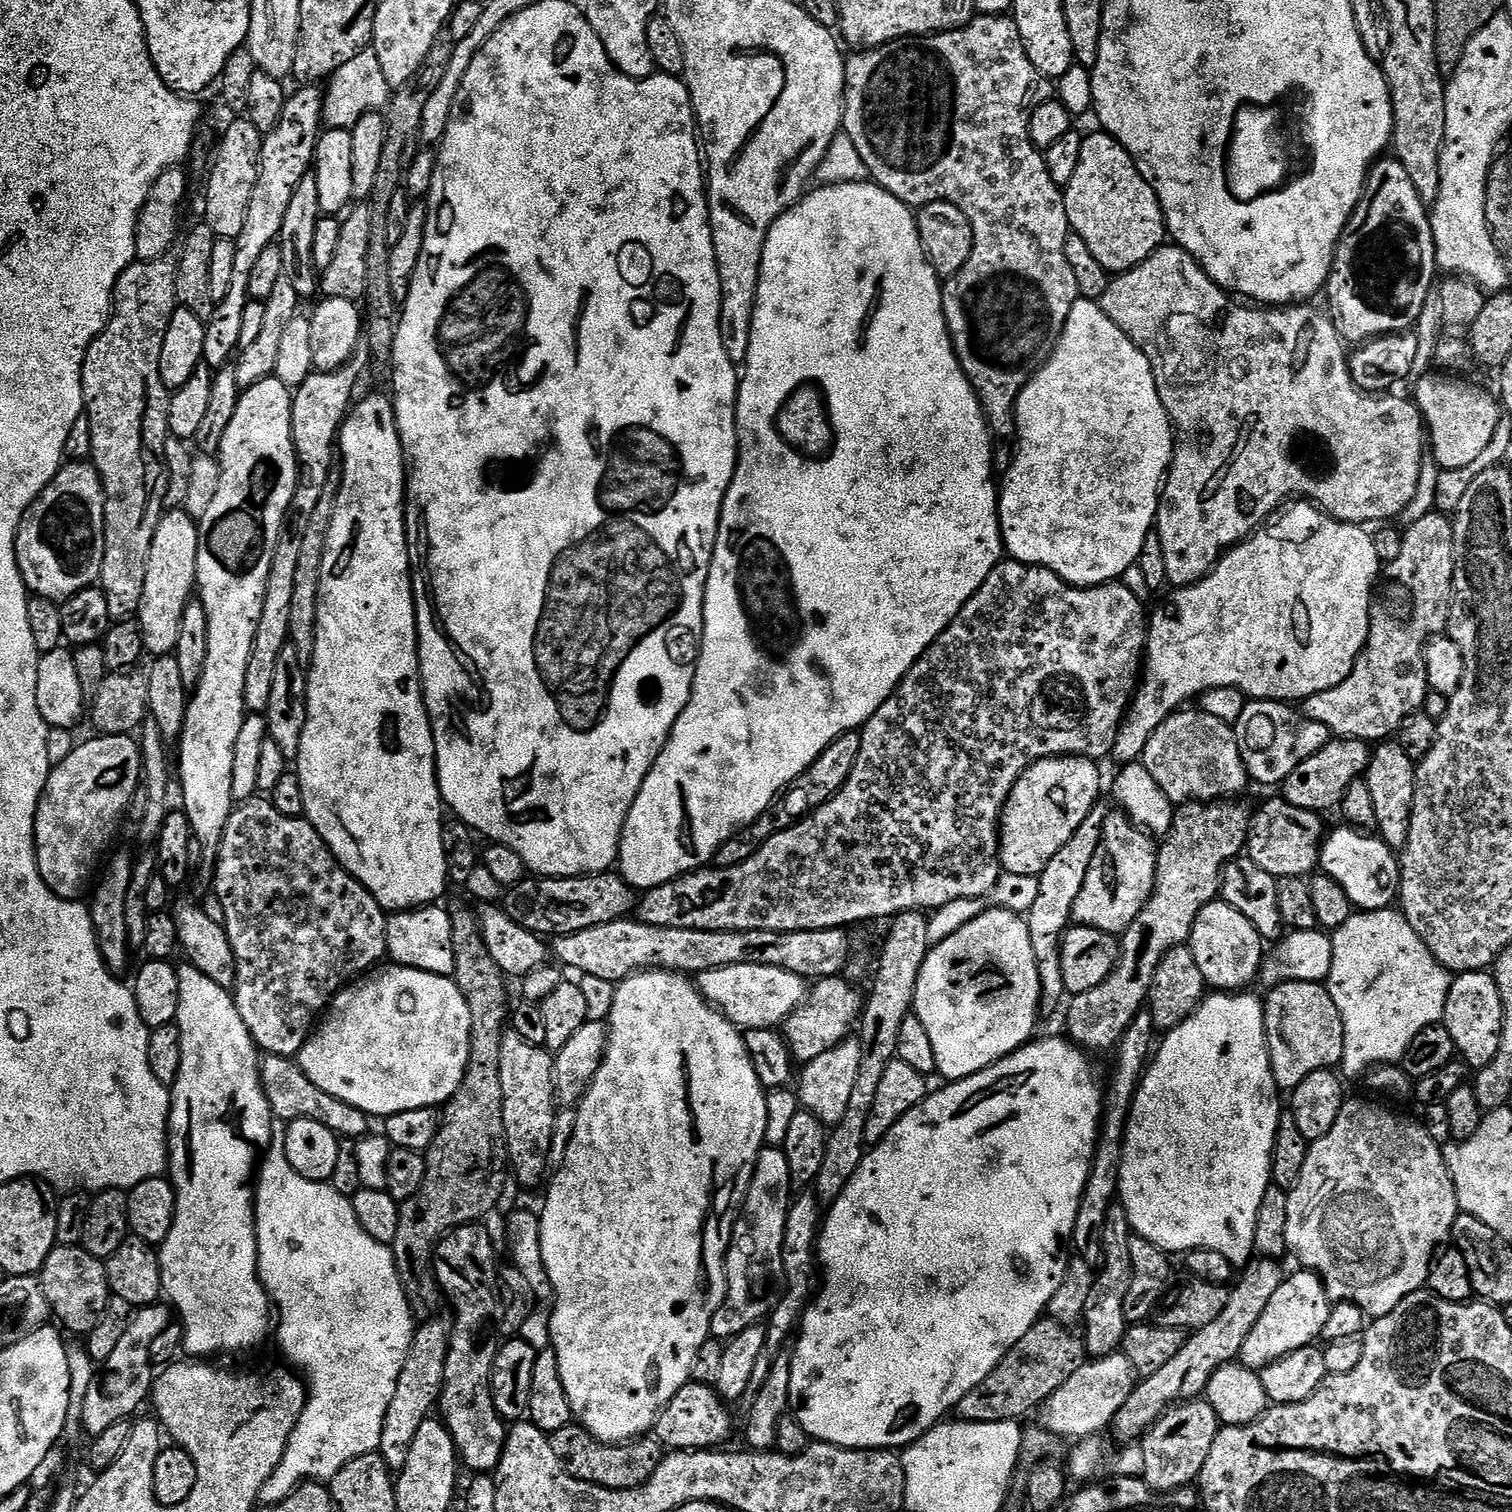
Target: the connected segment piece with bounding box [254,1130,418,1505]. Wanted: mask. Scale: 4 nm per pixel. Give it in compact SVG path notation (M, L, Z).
M276 1130L272 1133L272 1144L258 1168L258 1183L254 1188L254 1199L256 1201L256 1241L258 1242L256 1270L260 1273L264 1289L268 1291L271 1303L278 1313L278 1324L279 1320L281 1324L280 1348L284 1351L285 1358L289 1360L287 1363L302 1373L308 1390L308 1405L302 1410L302 1414L290 1434L286 1454L282 1454L282 1462L278 1462L274 1474L270 1478L266 1478L266 1486L262 1486L260 1491L259 1503L265 1505L282 1502L292 1491L300 1487L302 1482L331 1481L332 1476L338 1474L338 1470L342 1470L342 1466L346 1466L346 1462L379 1449L386 1410L390 1410L390 1398L394 1398L394 1386L398 1382L398 1374L402 1374L402 1366L406 1362L406 1354L412 1345L412 1336L416 1333L418 1320L412 1317L413 1301L405 1292L404 1283L400 1281L391 1247L370 1238L370 1234L366 1234L366 1230L362 1230L352 1209L351 1199L335 1192L331 1183L307 1180L297 1174L294 1166L290 1166L290 1162L286 1158L283 1131Z

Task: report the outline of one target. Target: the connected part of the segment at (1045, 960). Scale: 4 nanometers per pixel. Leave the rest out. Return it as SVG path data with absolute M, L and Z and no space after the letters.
M1097 802L1086 814L1082 826L1074 830L1070 842L1050 858L1046 870L1042 870L1038 882L1038 898L1026 915L1030 930L1030 946L1034 946L1034 962L1038 966L1040 979L1040 1011L1046 1017L1056 1012L1056 1007L1063 1005L1066 1000L1066 982L1062 982L1060 959L1062 950L1060 943L1064 934L1073 923L1072 911L1078 893L1082 891L1082 882L1086 882L1086 873L1090 870L1090 862L1094 862L1094 854L1098 850L1098 842L1102 842L1102 826L1110 815L1110 808L1104 802Z

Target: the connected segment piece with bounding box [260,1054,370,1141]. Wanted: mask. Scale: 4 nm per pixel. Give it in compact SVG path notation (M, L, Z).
M265 1055L260 1065L260 1080L264 1083L264 1093L272 1107L273 1117L277 1121L291 1122L310 1118L314 1122L322 1122L322 1126L336 1133L337 1137L355 1141L369 1135L370 1117L362 1110L358 1110L358 1106L350 1106L350 1102L342 1102L342 1098L334 1098L334 1094L326 1094L326 1090L318 1090L318 1086L314 1086L314 1082L306 1078L306 1074L295 1059Z

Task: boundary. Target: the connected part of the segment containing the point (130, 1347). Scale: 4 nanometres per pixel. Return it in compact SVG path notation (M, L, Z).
M164 1302L149 1304L129 1319L126 1334L122 1334L114 1354L103 1360L102 1367L95 1373L95 1379L86 1391L81 1422L83 1431L89 1432L89 1437L95 1438L102 1434L102 1430L106 1430L106 1426L114 1426L114 1422L129 1419L133 1415L131 1412L138 1411L140 1403L149 1399L154 1379L152 1347L167 1330L171 1320L174 1320L173 1309Z

